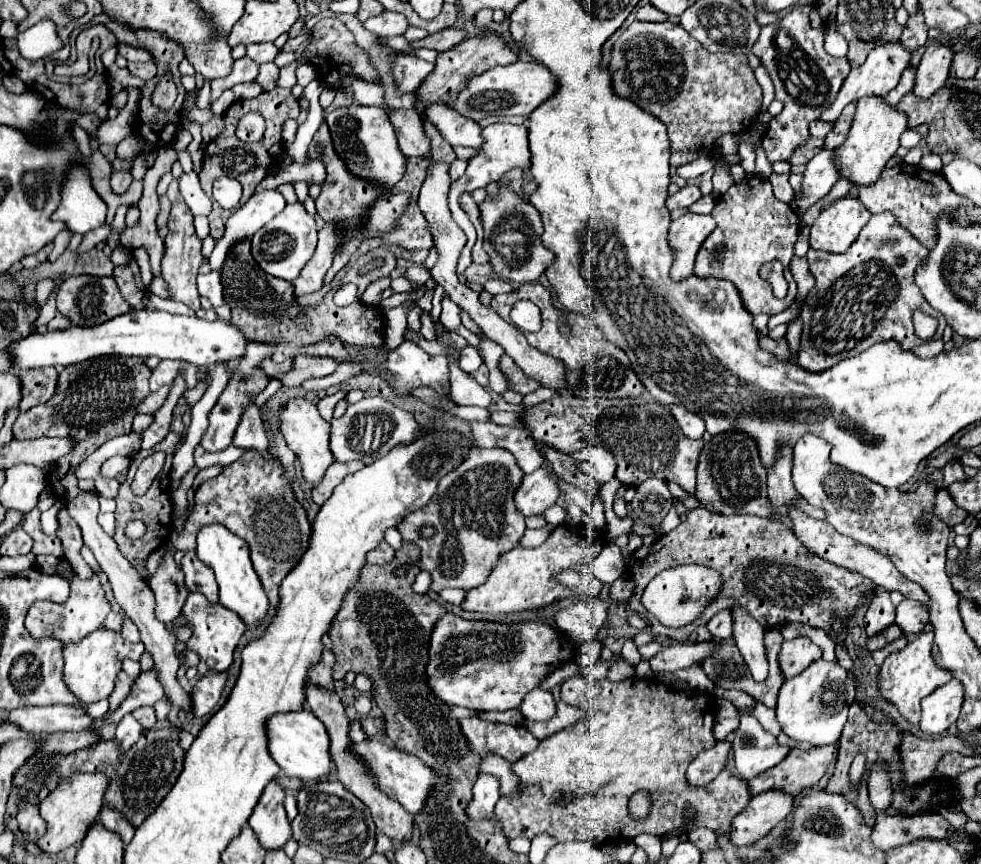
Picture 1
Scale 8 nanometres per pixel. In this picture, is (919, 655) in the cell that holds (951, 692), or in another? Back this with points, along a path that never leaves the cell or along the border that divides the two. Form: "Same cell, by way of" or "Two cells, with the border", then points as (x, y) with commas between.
Two cells, with the border (919, 726), (921, 702), (930, 693), (936, 692), (936, 689), (943, 687), (953, 678)

